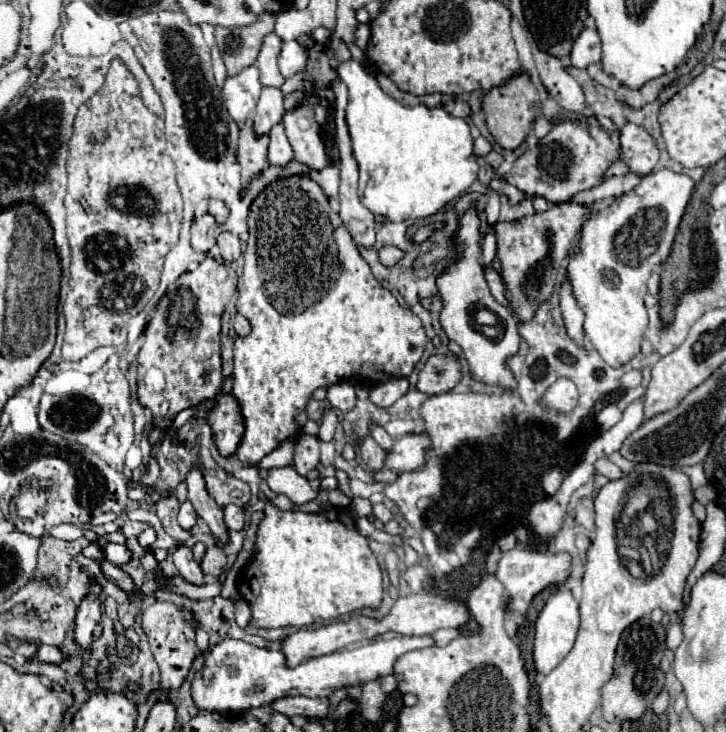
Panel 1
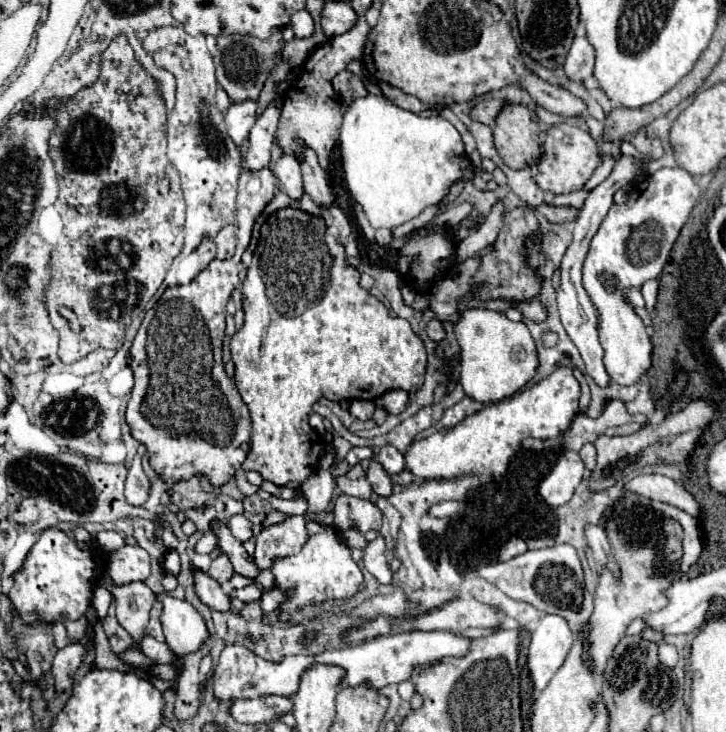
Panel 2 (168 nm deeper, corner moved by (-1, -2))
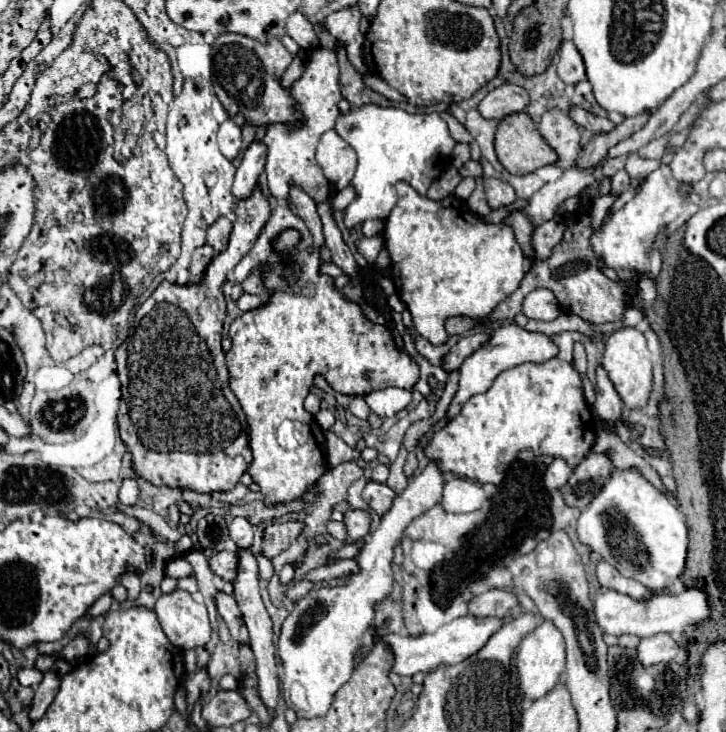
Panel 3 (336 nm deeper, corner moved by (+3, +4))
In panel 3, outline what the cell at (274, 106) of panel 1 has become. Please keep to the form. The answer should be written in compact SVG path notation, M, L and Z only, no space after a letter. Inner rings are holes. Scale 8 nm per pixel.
M252 142L252 146L244 152L242 164L236 170L236 180L232 184L232 196L236 200L246 200L254 192L258 176L264 172L264 164L266 146L262 146L262 142Z

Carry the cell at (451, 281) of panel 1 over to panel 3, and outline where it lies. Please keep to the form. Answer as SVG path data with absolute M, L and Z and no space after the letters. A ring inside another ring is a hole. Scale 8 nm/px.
M506 324L506 326L498 328L492 334L492 338L482 348L478 348L470 358L466 358L464 364L460 366L460 388L458 388L456 396L452 398L452 402L448 406L448 418L458 416L464 402L470 396L486 392L500 372L504 372L508 368L514 368L518 364L524 364L524 362L546 362L546 360L554 358L556 354L558 354L558 346L546 334L526 332L516 324Z

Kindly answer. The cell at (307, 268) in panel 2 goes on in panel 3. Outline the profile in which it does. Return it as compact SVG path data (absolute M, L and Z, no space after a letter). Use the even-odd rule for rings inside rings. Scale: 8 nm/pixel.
M286 230L280 234L280 238L274 242L274 250L282 260L270 262L266 266L264 278L268 288L296 288L302 292L288 292L288 290L274 290L268 304L244 312L240 318L236 318L230 326L230 338L232 338L232 350L226 354L228 360L228 372L230 372L230 388L240 400L240 406L244 414L248 414L248 428L250 428L250 448L252 448L252 466L248 468L248 474L252 480L260 486L260 492L264 494L266 506L278 506L288 504L292 500L302 498L314 482L318 482L324 472L328 470L326 460L326 440L324 432L317 424L314 416L306 412L304 398L308 396L312 388L312 380L316 374L322 374L328 384L336 391L350 396L366 396L374 390L382 390L388 386L396 388L408 388L412 390L418 382L418 364L404 352L398 352L392 334L378 324L372 324L364 318L358 304L346 302L338 290L332 286L330 276L320 276L318 268L322 260L318 258L318 250L306 248L304 252L298 252L300 236L296 230ZM284 422L292 422L292 440L286 446L278 442L278 428Z

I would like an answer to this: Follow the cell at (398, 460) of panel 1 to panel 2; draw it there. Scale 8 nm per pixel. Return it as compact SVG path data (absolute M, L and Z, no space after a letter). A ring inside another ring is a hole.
M558 368L546 380L534 384L512 398L492 404L454 428L434 432L422 440L412 442L412 446L404 452L406 470L410 470L416 478L452 478L460 474L484 474L488 472L494 478L504 476L510 458L520 448L520 442L528 436L534 438L554 438L568 430L574 416L580 412L578 408L580 386L572 376L570 368Z

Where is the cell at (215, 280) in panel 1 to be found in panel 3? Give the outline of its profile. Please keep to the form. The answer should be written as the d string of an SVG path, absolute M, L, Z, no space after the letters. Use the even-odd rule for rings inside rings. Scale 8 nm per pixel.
M260 188L254 190L246 202L236 202L236 222L230 234L228 248L220 252L206 268L200 284L178 286L162 282L152 296L138 308L134 330L128 340L116 350L118 378L122 382L120 398L120 438L132 456L134 474L148 480L154 486L170 486L194 492L228 492L240 476L252 464L252 452L248 446L246 416L238 398L228 386L228 368L222 352L222 324L226 318L226 300L222 284L226 274L235 268L240 258L254 246L258 234L270 218L270 204L262 196Z

